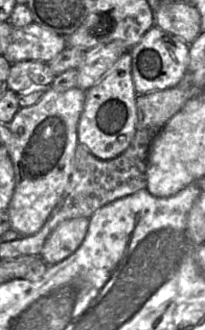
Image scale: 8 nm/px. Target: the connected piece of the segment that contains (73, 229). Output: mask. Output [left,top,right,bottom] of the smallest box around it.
[40,218,89,265]

